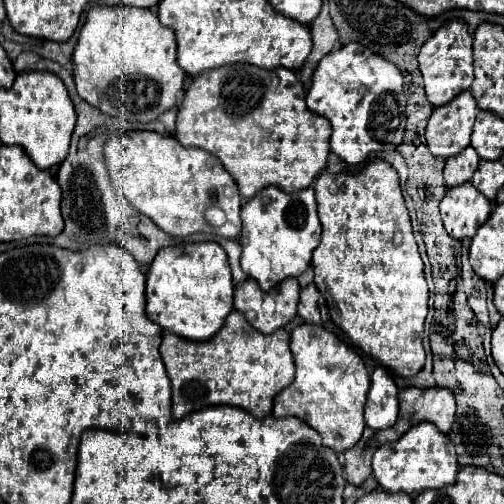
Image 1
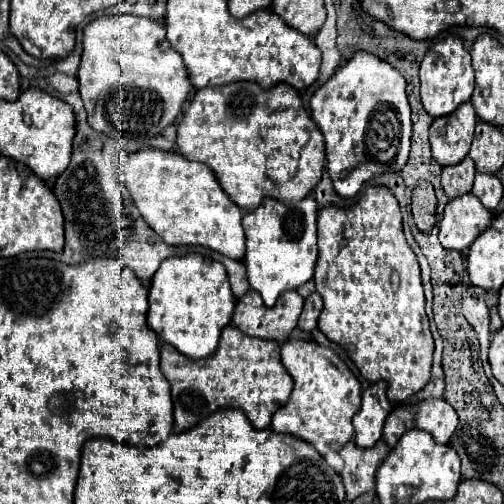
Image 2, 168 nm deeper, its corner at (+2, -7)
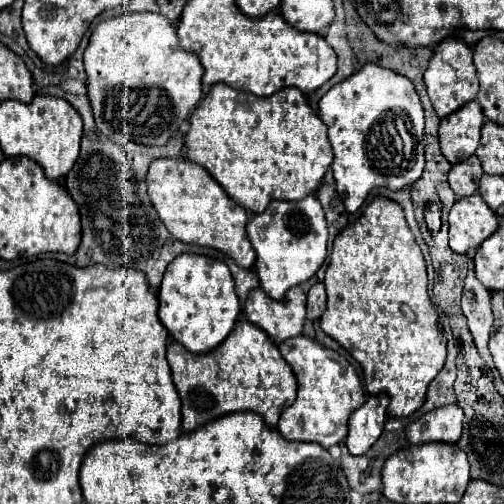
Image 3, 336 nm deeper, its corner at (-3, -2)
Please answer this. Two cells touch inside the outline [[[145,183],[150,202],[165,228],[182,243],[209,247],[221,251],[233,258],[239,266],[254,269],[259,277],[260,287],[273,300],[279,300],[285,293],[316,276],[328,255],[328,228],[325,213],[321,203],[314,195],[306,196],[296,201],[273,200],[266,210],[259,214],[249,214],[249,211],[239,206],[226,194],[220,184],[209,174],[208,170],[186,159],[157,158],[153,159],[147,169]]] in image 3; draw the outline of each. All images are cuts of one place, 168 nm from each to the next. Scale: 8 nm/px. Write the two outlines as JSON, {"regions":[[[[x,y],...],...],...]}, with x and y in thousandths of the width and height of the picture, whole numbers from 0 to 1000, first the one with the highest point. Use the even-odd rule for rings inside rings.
{"regions":[[[[367,310],[312,313],[294,329],[288,363],[304,413],[345,474],[438,498],[474,528],[500,534],[508,502],[488,464],[494,419],[464,401],[413,337]]],[[[623,387],[587,399],[542,397],[522,421],[494,429],[488,464],[508,502],[500,534],[534,591],[554,595],[581,567],[627,548],[651,506],[649,454],[645,423]]]]}

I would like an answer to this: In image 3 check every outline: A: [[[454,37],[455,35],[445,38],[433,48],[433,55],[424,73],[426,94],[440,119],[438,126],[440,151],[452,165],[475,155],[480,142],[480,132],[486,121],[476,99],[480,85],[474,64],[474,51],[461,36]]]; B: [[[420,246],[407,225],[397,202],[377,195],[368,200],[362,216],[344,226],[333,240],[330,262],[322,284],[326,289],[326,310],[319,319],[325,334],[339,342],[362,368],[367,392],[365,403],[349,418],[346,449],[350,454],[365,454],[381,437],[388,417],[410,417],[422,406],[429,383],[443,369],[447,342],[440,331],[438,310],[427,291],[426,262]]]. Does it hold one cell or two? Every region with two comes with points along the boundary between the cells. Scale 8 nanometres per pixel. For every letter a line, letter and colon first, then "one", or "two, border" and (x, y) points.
A: two, border (475, 99), (467, 101), (459, 109), (455, 109), (440, 119)
B: two, border (367, 394), (383, 391), (389, 397), (386, 410), (389, 415)

